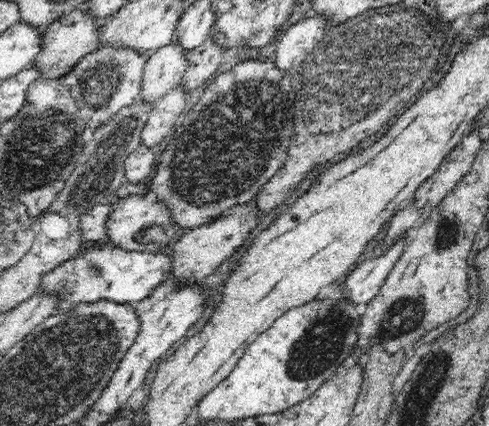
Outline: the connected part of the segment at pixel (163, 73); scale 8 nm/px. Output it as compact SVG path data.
M178 40L154 50L146 61L139 98L158 100L180 85L190 66L187 51Z

